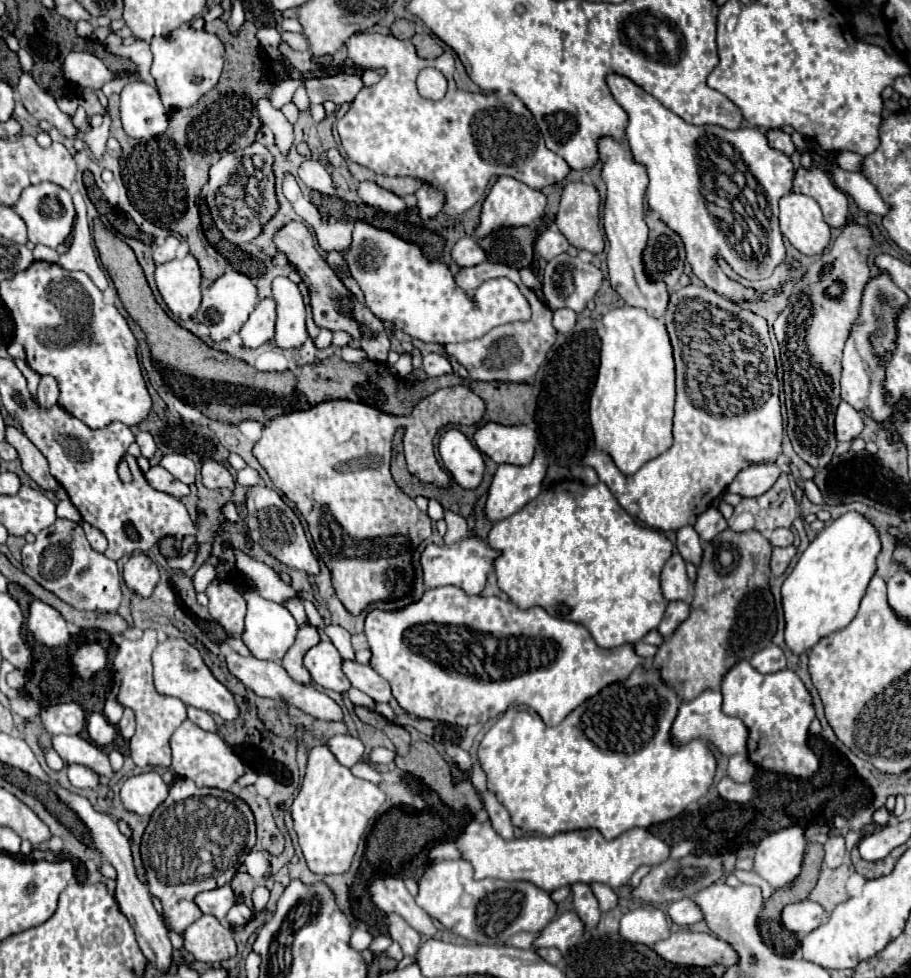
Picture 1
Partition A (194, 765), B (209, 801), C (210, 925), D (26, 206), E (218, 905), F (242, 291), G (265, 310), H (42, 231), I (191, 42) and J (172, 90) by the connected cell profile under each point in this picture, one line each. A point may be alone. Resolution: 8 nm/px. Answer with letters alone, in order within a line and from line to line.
A
B
C
D H
E
F
G
I J

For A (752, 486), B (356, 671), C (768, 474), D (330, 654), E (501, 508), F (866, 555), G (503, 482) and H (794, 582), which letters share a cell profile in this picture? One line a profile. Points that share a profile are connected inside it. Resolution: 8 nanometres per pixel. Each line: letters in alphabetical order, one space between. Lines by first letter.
A C
B
D
E G
F H

